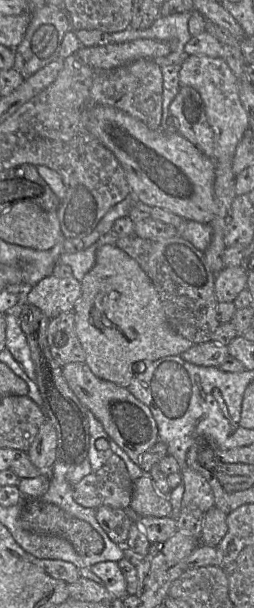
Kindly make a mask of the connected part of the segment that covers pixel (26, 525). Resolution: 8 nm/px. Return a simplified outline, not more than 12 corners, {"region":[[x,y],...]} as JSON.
{"region":[[40,498],[22,500],[32,533],[68,541],[80,555],[99,554],[102,536]]}

